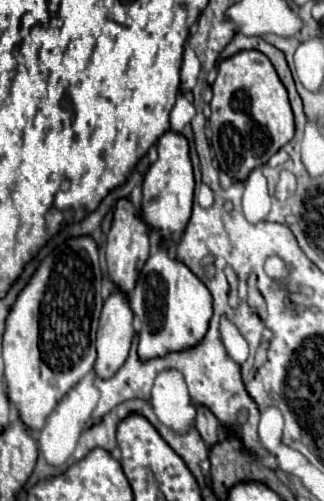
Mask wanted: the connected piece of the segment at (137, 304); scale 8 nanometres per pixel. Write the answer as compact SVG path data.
M159 246L159 252L149 256L145 268L141 270L141 280L137 280L137 288L129 298L129 306L135 318L141 320L137 346L141 362L195 348L205 338L213 316L209 290L193 272L189 272L185 264L169 258L165 246Z

